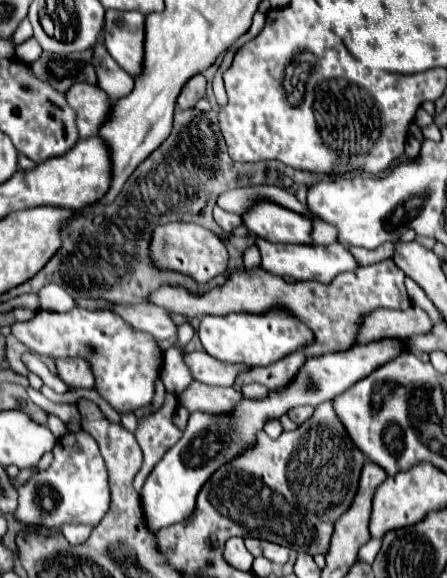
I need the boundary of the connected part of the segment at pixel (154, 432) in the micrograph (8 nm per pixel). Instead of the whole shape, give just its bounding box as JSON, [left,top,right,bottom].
[135,392,181,492]

